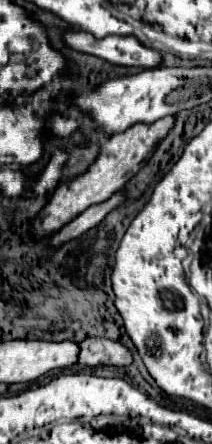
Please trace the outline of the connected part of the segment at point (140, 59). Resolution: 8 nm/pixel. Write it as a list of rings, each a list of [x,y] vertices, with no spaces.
[[[66,30],[62,36],[64,44],[86,54],[100,56],[112,64],[156,68],[160,64],[160,52],[142,46],[136,38],[126,36],[104,36],[96,38],[84,30]]]

